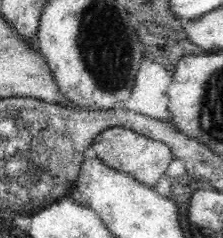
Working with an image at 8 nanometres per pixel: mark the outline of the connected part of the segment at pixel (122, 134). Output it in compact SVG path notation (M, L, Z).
M110 127L103 130L91 143L91 150L96 152L96 156L106 166L126 173L150 187L158 184L162 174L168 172L168 166L174 157L171 148L166 146L166 143L128 127Z

